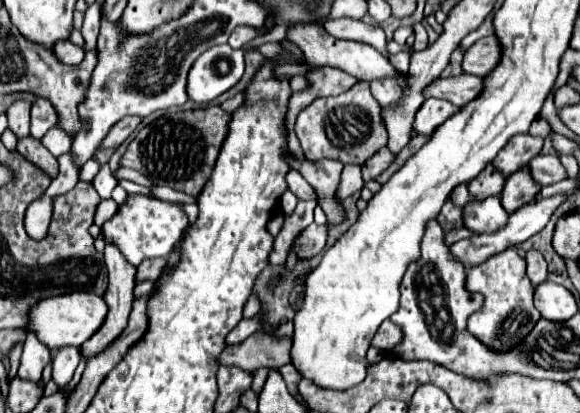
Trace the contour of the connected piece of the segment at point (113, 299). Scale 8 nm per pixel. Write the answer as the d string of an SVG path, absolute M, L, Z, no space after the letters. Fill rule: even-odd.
M105 242L103 254L105 254L107 270L109 270L109 288L107 288L107 294L103 296L105 302L109 304L109 314L107 314L103 326L97 330L97 334L93 334L93 336L81 346L81 352L83 352L85 360L89 360L89 358L101 354L115 338L121 336L121 332L123 332L125 326L127 326L127 318L129 318L129 312L131 312L131 306L133 306L133 298L135 298L135 296L133 296L133 288L135 288L135 284L137 284L137 282L135 282L137 268L135 268L133 264L129 264L127 258L121 254L121 250L119 250L115 244L111 244L111 242Z

